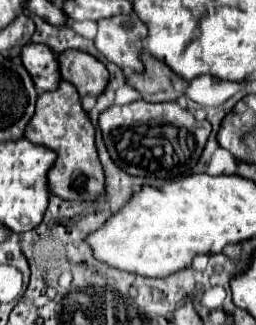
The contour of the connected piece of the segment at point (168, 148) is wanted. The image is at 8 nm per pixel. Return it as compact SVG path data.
M137 100L127 106L111 106L99 116L99 126L111 160L117 166L131 176L161 180L177 180L191 174L211 134L211 124L207 120L197 122L195 116L177 102L151 104Z

